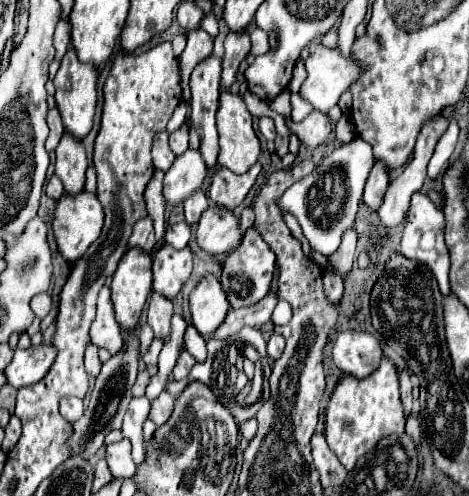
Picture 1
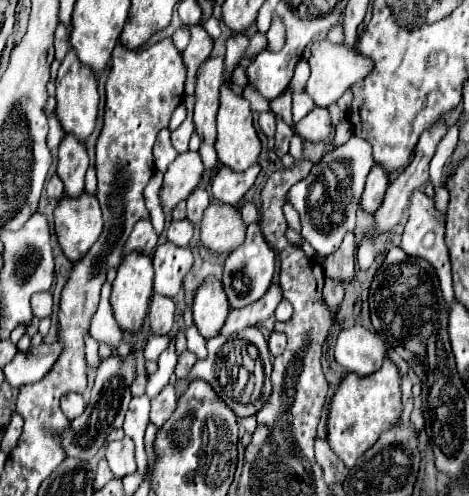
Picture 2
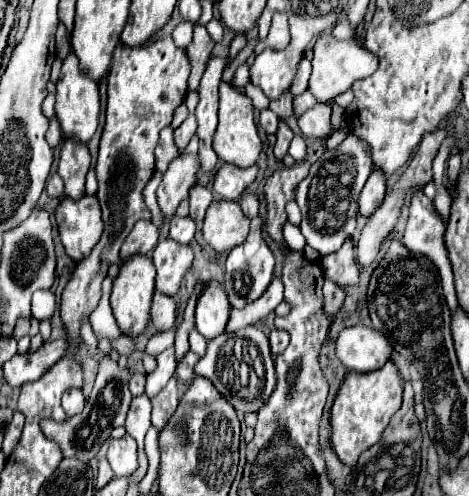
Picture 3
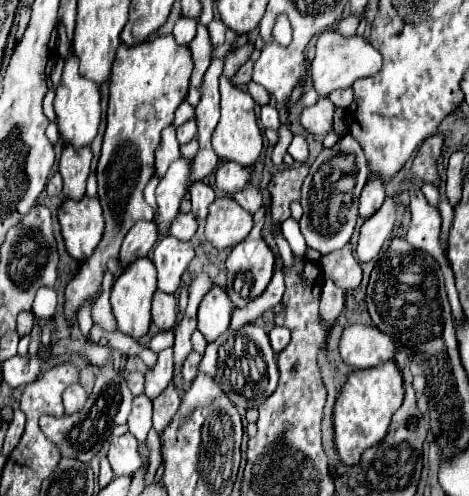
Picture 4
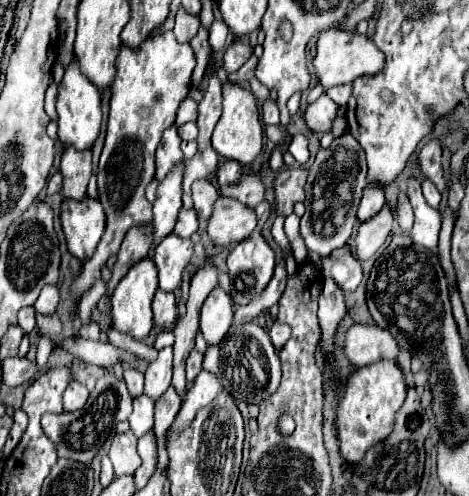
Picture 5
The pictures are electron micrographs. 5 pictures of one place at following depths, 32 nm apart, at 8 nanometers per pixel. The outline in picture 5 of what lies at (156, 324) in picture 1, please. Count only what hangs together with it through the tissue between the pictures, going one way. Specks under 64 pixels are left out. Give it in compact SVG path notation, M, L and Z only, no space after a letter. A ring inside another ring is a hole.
M158 290L152 300L152 312L154 312L154 324L162 330L168 330L174 326L178 318L176 310L176 296L172 292Z

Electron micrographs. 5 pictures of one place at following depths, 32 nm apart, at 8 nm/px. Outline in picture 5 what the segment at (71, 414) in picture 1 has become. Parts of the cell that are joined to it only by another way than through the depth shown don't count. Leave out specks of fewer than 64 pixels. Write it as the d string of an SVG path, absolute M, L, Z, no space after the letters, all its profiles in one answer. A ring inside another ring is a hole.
M72 380L68 384L68 388L64 390L64 410L66 412L76 412L86 404L88 398L88 390L84 384L80 384L78 380Z

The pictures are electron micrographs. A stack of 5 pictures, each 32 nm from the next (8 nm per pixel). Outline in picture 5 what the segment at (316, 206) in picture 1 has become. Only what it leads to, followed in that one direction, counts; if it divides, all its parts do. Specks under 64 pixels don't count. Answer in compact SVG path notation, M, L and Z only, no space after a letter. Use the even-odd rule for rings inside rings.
M350 132L336 138L330 148L318 152L304 186L306 212L300 218L300 234L308 250L318 252L324 258L348 242L356 224L356 210L362 198L362 190L368 184L366 172L368 168L364 150Z

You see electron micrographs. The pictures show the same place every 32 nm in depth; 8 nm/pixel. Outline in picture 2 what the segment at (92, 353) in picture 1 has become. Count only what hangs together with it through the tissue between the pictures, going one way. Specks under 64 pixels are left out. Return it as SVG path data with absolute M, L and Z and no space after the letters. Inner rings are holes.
M90 334L86 336L86 364L88 364L92 370L98 370L98 364L100 364L98 344L94 342L94 338L92 338Z

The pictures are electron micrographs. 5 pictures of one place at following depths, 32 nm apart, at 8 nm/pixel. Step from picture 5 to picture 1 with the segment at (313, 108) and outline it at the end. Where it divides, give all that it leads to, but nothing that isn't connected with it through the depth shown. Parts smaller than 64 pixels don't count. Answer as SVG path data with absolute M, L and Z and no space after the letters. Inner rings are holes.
M314 110L302 122L292 122L290 130L298 136L298 140L304 148L316 148L328 140L332 126L330 126L330 120L326 114Z

